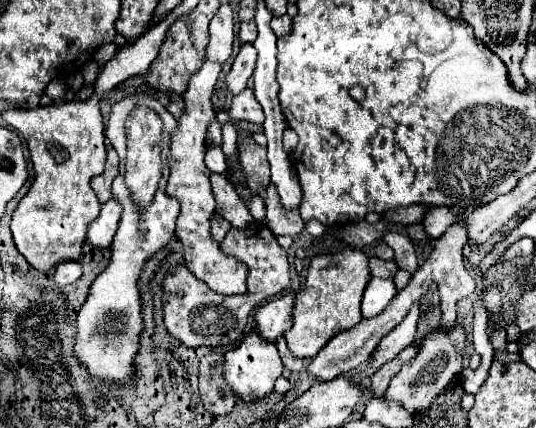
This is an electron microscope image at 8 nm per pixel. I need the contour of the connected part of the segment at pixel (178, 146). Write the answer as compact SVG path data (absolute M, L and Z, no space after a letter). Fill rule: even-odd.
M206 61L196 75L192 75L188 89L184 93L184 115L178 119L178 127L172 133L172 145L168 155L170 165L170 179L168 179L168 195L176 197L180 201L180 215L176 221L176 235L184 249L184 259L190 271L202 279L212 291L222 295L238 295L246 291L246 267L236 261L234 257L228 257L220 251L220 245L210 237L210 217L214 215L214 193L210 187L210 169L204 165L204 153L206 153L206 131L210 119L214 119L212 109L212 93L214 85L220 75L220 65Z

